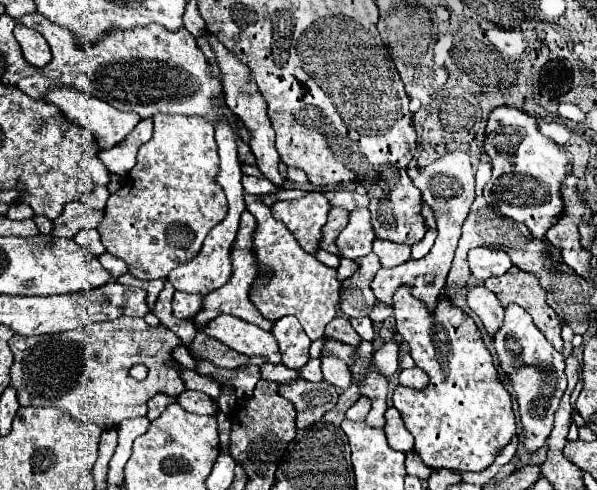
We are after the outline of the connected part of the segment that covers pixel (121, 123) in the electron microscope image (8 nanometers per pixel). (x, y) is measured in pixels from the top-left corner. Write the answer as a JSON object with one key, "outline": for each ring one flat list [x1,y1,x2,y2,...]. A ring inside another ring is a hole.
{"outline":[[60,87,60,89,56,89,56,91,50,91,44,99,46,99,48,103,54,103,56,107,60,107,68,121,90,129,90,131,96,135,96,141,98,141,100,149,110,149,110,147,114,147,116,143,120,143,120,141,138,125,138,121,140,121,140,115,136,115,136,113,132,113,132,111,126,111,126,113,124,113,124,111,118,111,118,109,114,109,112,105,108,105,106,101,96,99,96,97,90,97,90,95,86,95,84,91,78,91,78,89]]}

